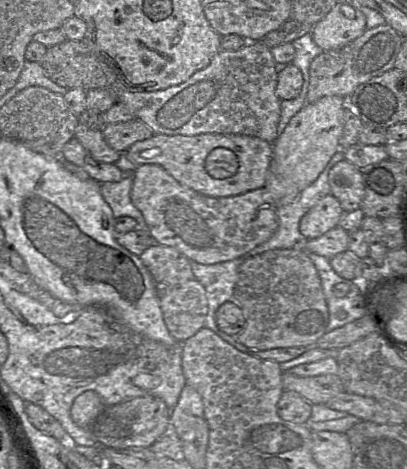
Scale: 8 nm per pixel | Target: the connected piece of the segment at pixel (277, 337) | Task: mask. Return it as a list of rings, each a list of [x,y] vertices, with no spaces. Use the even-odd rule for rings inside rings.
[[[302,247],[274,249],[245,260],[238,268],[233,300],[245,314],[245,326],[235,339],[252,350],[310,348],[326,333],[329,311],[318,271]]]

